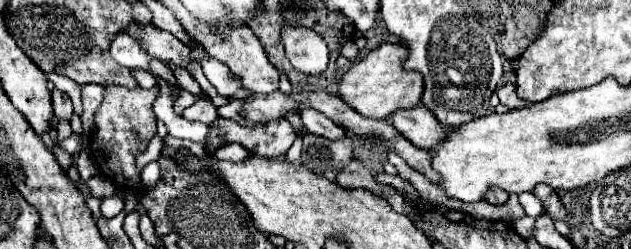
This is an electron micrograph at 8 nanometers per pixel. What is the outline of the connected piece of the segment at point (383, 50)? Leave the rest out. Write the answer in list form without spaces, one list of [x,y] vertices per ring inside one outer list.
[[[381,44],[341,76],[337,82],[339,96],[345,104],[349,104],[365,118],[387,118],[399,108],[415,108],[423,94],[423,78],[401,68],[401,62],[405,62],[405,58],[407,48],[403,44]]]

